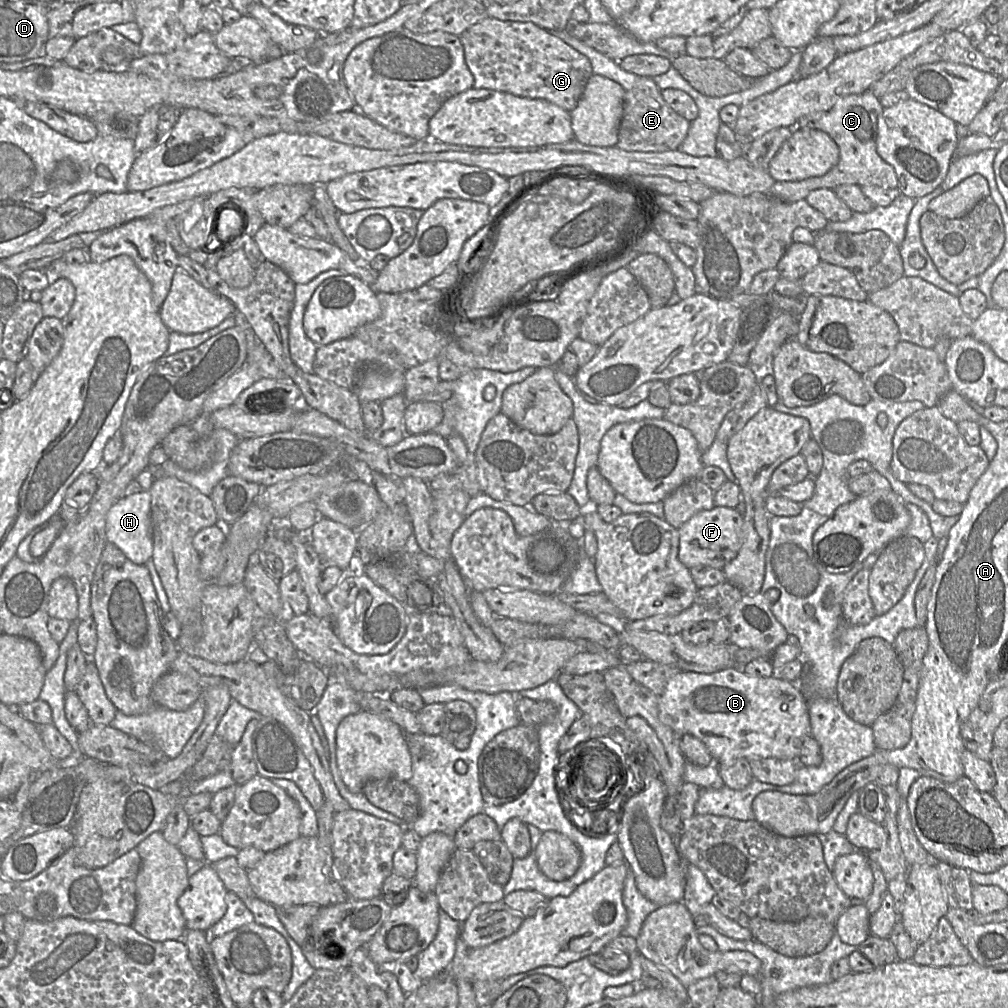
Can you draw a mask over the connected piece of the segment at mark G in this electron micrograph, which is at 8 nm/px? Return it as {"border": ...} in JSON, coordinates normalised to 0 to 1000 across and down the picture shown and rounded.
{"border":[[[482,17],[460,31],[455,38],[472,87],[540,98],[566,111],[588,73],[586,62],[581,56],[528,22]]]}

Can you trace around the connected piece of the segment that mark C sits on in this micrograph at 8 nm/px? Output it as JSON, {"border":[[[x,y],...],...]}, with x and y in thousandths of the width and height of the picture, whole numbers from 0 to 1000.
{"border":[[[860,89],[854,93],[833,97],[823,109],[794,116],[790,128],[811,128],[820,132],[832,146],[832,160],[816,175],[794,180],[769,180],[764,188],[764,193],[778,200],[791,200],[799,197],[806,188],[813,187],[827,188],[836,183],[889,187],[891,179],[887,167],[878,161],[869,149],[871,117],[876,107],[873,99]]]}

